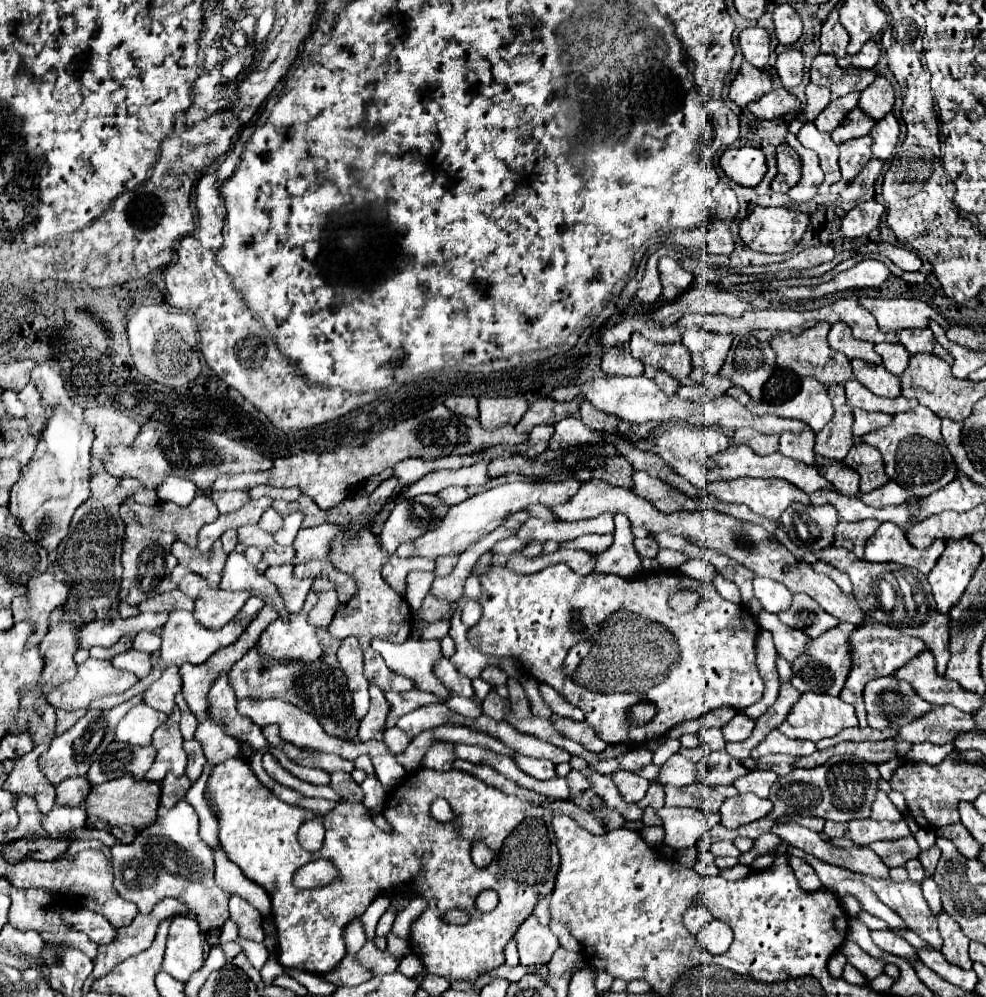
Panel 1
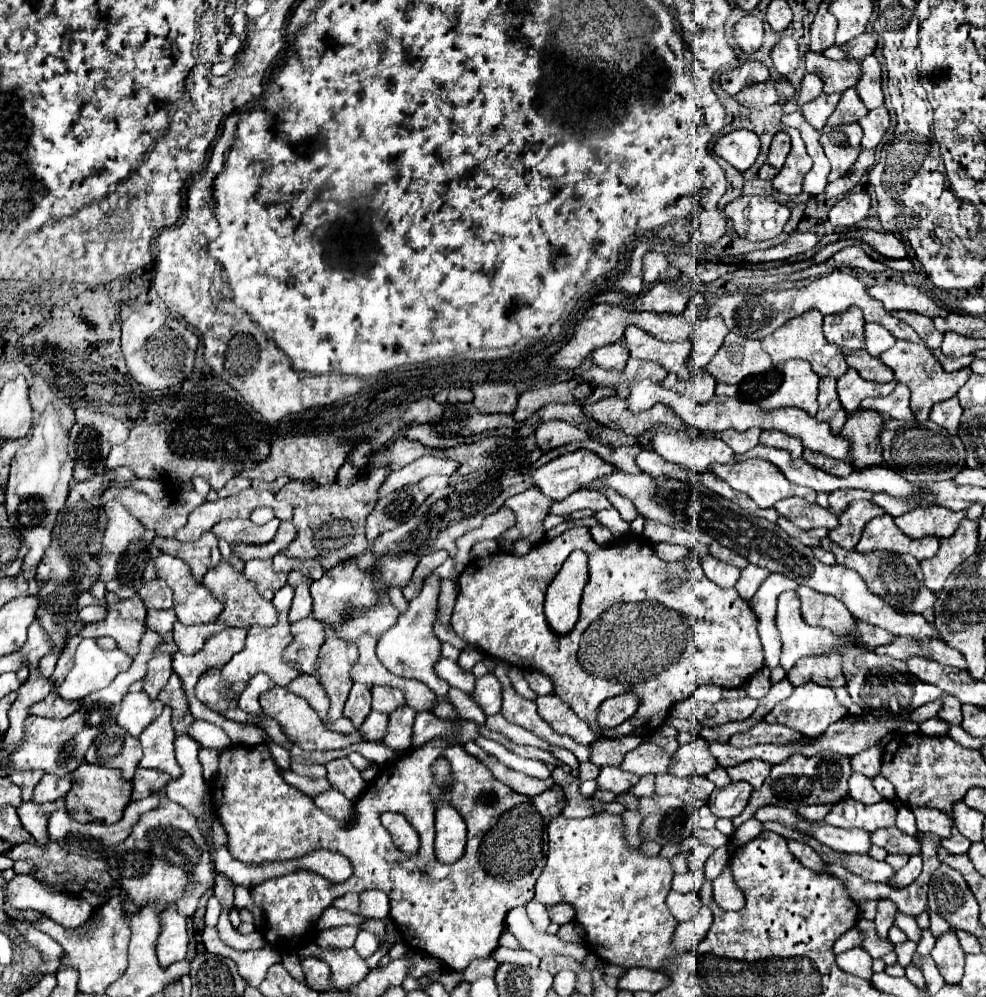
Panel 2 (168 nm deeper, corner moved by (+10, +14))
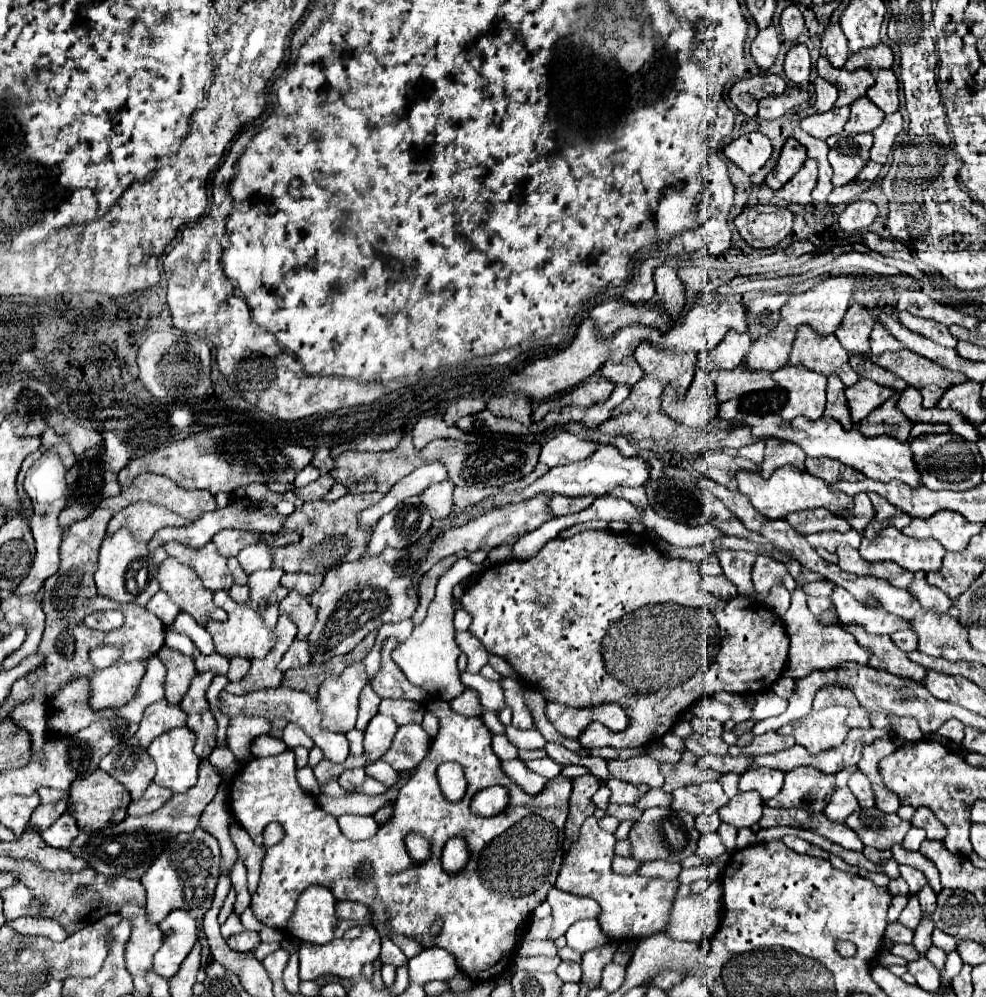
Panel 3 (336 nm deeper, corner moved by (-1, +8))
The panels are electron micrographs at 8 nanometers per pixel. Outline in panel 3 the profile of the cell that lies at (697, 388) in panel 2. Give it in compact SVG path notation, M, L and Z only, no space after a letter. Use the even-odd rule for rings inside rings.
M705 386L689 388L685 398L663 394L661 410L681 424L687 424L691 428L703 428L707 422L717 418L719 400L715 396L715 390L707 390Z

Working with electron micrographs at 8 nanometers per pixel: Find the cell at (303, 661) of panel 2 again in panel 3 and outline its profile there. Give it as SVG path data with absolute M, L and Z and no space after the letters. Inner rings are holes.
M295 640L291 644L291 648L285 652L285 656L281 658L281 662L277 664L277 668L281 672L285 672L289 668L301 668L309 662L311 662L311 652L309 652L309 646L307 646L307 640Z

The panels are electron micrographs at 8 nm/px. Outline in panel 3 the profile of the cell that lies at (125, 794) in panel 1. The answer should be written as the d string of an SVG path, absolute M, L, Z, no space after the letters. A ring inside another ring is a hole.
M95 770L93 774L79 778L71 784L67 812L77 820L79 828L95 832L95 830L101 830L105 826L117 826L119 822L123 822L127 816L129 802L131 802L131 794L127 794L125 786L115 782L115 778L107 776L103 770Z

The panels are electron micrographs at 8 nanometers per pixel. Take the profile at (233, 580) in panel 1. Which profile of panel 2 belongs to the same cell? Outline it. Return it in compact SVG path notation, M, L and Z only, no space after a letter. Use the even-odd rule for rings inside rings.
M222 560L218 568L214 568L212 572L208 572L202 580L202 584L212 592L212 596L216 596L216 600L220 600L224 604L224 610L222 614L218 616L218 622L224 624L226 628L246 628L250 630L254 624L262 626L262 628L268 628L268 626L274 626L278 616L276 616L276 610L272 608L272 604L268 600L264 600L252 582L248 582L240 572L236 572L228 560Z

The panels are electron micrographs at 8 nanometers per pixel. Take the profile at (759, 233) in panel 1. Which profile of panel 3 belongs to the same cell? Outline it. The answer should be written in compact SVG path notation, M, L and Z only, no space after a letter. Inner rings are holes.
M775 204L747 206L735 218L735 226L745 242L759 250L777 246L791 232L791 224L793 214Z

